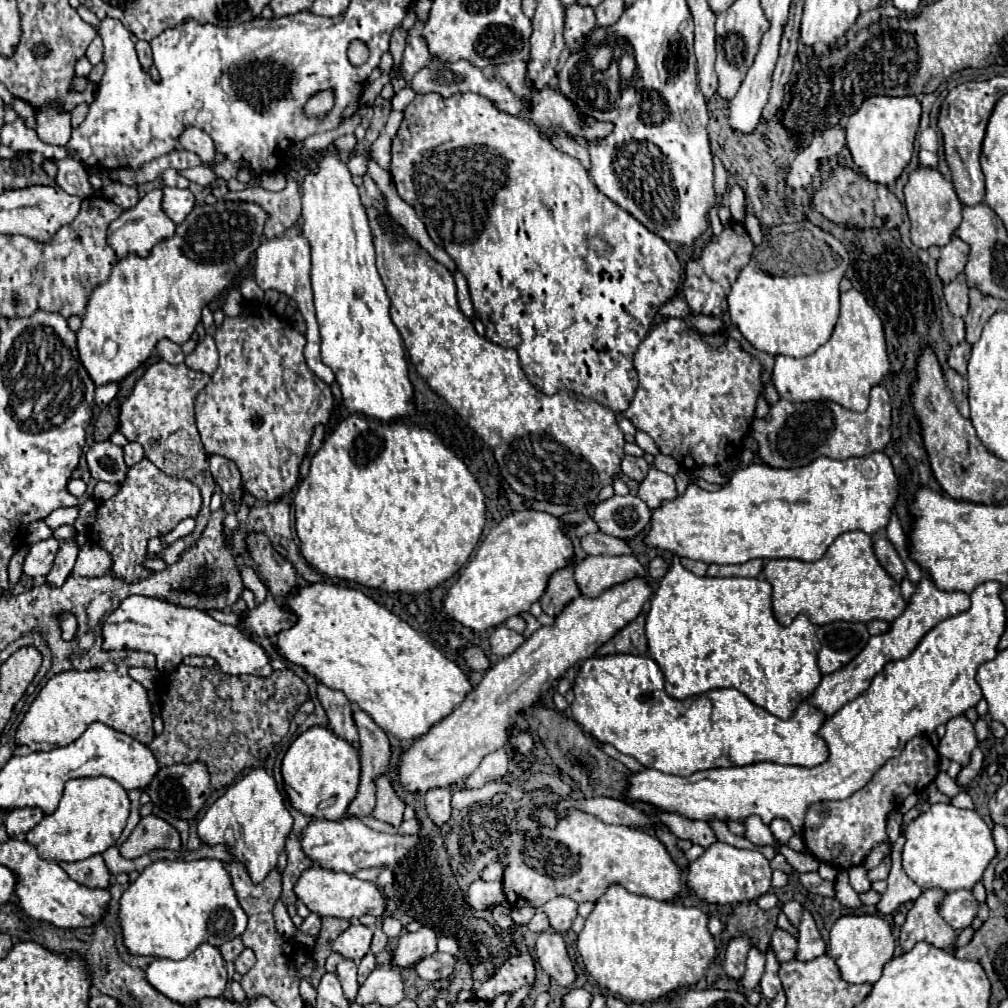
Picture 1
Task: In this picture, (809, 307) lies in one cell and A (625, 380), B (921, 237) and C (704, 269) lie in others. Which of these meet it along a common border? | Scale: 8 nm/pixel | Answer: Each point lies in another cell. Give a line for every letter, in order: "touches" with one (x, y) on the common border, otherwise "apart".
A: apart
B: apart
C: touches (735, 280)

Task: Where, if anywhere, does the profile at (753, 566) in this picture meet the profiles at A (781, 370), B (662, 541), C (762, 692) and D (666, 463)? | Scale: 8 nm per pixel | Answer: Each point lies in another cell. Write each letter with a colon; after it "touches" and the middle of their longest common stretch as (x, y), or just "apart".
A: apart
B: touches (739, 563)
C: touches (732, 576)
D: apart

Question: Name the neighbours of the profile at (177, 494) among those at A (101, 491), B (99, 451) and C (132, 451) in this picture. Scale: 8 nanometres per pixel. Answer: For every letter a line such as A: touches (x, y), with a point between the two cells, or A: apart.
A: touches (110, 496)
B: touches (125, 476)
C: touches (136, 462)

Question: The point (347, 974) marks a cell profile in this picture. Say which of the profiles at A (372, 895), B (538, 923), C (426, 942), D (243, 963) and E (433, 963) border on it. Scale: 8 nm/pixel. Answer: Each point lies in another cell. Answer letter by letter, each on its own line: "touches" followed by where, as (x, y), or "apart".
A: apart
B: apart
C: apart
D: apart
E: apart

